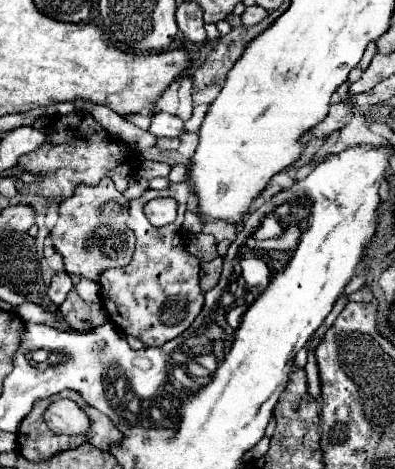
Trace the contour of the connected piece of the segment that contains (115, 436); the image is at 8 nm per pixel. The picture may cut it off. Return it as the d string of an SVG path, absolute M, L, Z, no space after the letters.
M71 392L71 400L75 400L75 402L85 410L85 414L91 418L89 440L91 440L91 444L95 444L99 450L109 452L111 446L115 446L117 442L123 442L123 440L125 440L125 436L117 430L117 426L113 426L113 422L111 422L105 414L101 414L101 412L95 410L93 406L89 406L89 404L81 398L81 394Z

